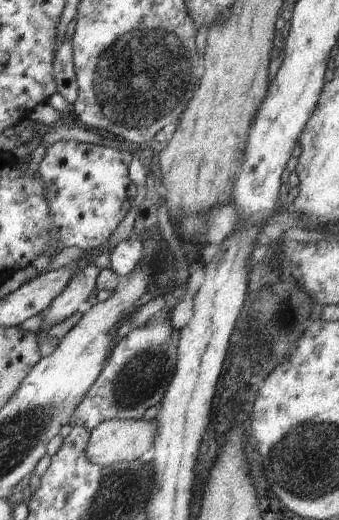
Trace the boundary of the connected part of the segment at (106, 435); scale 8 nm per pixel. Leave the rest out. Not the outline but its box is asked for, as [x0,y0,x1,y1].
[86,419,157,467]

